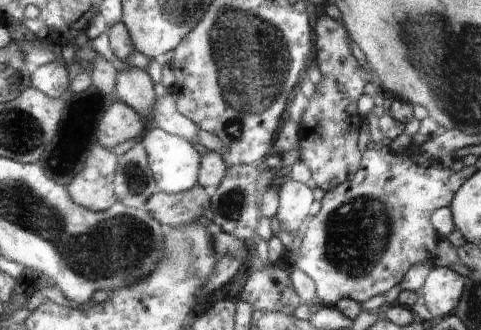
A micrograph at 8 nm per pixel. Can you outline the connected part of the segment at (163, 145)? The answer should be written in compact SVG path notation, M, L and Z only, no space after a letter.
M151 126L140 141L146 148L146 154L149 155L149 166L154 170L154 178L158 178L158 186L162 186L160 188L162 192L178 194L196 186L202 156L198 154L198 150L189 140Z

